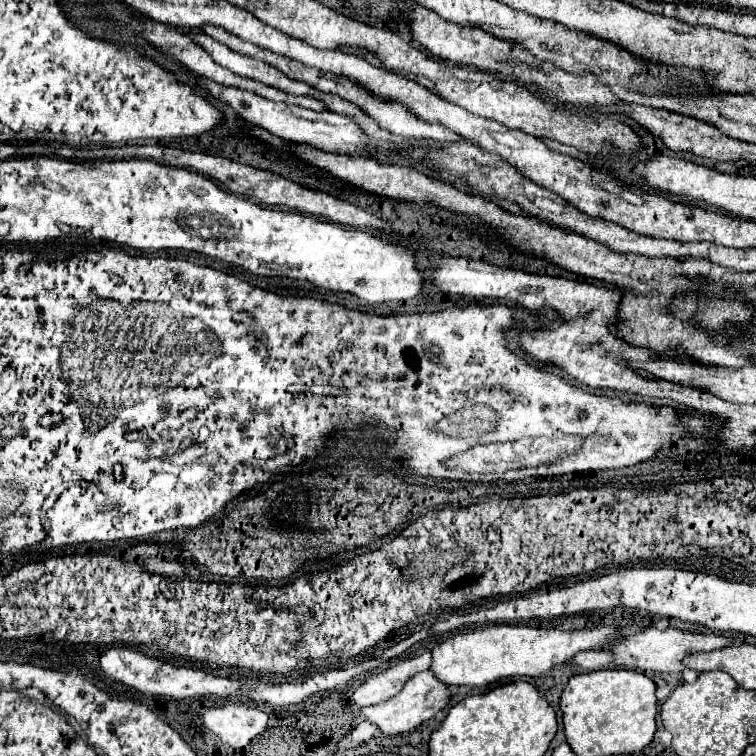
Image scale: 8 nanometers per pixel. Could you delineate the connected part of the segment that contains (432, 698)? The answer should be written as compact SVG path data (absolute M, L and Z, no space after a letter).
M428 670L428 672L416 674L412 680L408 680L408 684L402 688L402 692L396 694L392 700L386 700L384 704L376 704L372 708L362 708L362 714L370 722L374 722L386 736L394 736L394 734L410 732L416 726L420 726L422 722L434 718L442 708L448 706L450 698L452 698L450 686L444 684L442 680L436 680L434 672Z

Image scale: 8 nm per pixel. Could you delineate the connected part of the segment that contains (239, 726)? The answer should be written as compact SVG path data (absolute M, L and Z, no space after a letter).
M220 706L204 712L204 724L220 740L234 750L244 750L252 738L262 734L268 724L268 714L246 706Z

